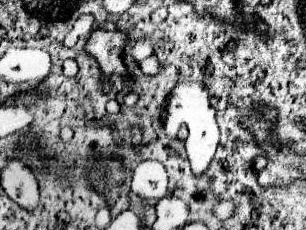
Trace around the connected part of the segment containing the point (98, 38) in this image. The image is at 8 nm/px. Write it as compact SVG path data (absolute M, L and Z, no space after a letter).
M95 30L87 40L85 50L99 62L103 78L109 78L113 72L127 72L127 68L123 66L125 40L127 36L119 30Z

